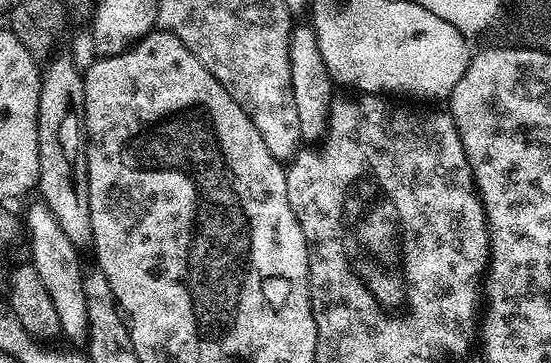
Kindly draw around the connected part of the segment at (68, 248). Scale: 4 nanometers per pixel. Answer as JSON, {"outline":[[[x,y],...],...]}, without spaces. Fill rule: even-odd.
{"outline":[[[35,200],[27,208],[24,228],[30,232],[29,261],[36,268],[36,273],[39,274],[44,288],[48,291],[48,297],[56,308],[62,338],[65,341],[85,343],[89,339],[88,300],[84,300],[84,269],[82,270],[82,262],[78,259],[79,247],[74,246],[68,236],[64,236],[60,224],[56,224],[56,216],[52,216],[46,203],[41,200]]]}

